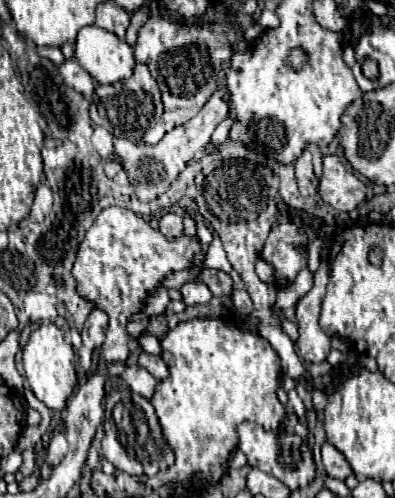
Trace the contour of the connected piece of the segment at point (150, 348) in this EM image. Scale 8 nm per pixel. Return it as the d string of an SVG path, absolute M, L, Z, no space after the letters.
M149 334L140 335L138 341L145 352L153 355L160 355L161 353L160 340L155 336Z

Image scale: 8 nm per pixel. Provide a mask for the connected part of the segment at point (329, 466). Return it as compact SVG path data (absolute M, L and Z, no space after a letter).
M328 442L322 446L322 464L324 464L326 474L332 476L332 478L346 480L352 474L352 470L348 468L348 462L344 460L344 456L340 452L336 452L336 448Z

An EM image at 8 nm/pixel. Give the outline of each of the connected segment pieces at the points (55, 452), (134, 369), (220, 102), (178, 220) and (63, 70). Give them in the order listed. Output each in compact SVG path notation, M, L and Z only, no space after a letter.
M62 432L54 434L52 440L50 440L50 446L48 446L48 456L46 456L48 466L56 466L56 464L64 458L66 450L68 450L68 444L66 444L64 434L62 434Z
M126 366L120 378L122 378L124 386L128 386L132 392L136 392L136 394L140 394L144 398L150 398L152 396L154 386L158 382L150 372L146 372L140 366Z
M222 86L220 90L216 90L210 96L210 100L204 104L204 108L190 122L186 122L180 128L174 128L172 132L168 132L160 140L160 144L156 144L156 146L138 146L136 142L130 142L126 138L114 138L114 152L118 156L122 156L126 172L132 180L132 186L134 186L134 182L138 184L138 186L134 186L138 198L140 200L152 200L158 194L162 194L172 184L172 180L186 168L186 164L190 160L194 160L196 154L210 142L210 136L212 136L214 128L228 116L228 112L230 112L228 88Z
M166 212L160 218L160 232L168 238L176 238L182 234L182 216L174 212Z
M64 60L58 66L58 70L60 70L60 76L64 78L64 82L68 86L72 86L76 92L80 92L80 94L84 94L88 98L92 96L92 92L94 92L94 80L92 80L92 76L76 60Z

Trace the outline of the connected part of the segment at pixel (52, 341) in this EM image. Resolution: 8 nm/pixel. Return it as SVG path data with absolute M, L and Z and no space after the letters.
M42 324L28 336L28 342L22 348L22 364L26 372L26 382L38 400L42 400L52 410L64 410L66 400L76 386L76 356L72 344L66 340L64 330L56 324Z

